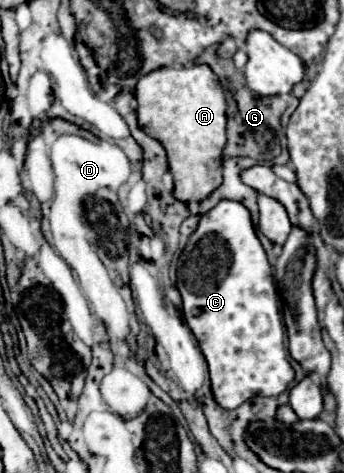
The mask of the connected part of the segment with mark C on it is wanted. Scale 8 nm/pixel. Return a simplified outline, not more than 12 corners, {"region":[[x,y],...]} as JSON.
{"region":[[241,203],[179,257],[183,317],[223,409],[293,381],[265,249]]}

